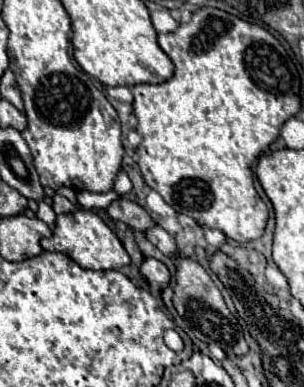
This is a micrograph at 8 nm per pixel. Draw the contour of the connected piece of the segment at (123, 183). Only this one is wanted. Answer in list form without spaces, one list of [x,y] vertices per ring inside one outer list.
[[[120,172],[118,176],[116,176],[116,182],[114,182],[114,192],[116,194],[120,194],[120,196],[124,196],[126,192],[130,192],[132,190],[132,184],[130,184],[130,178],[124,174],[124,172]]]

